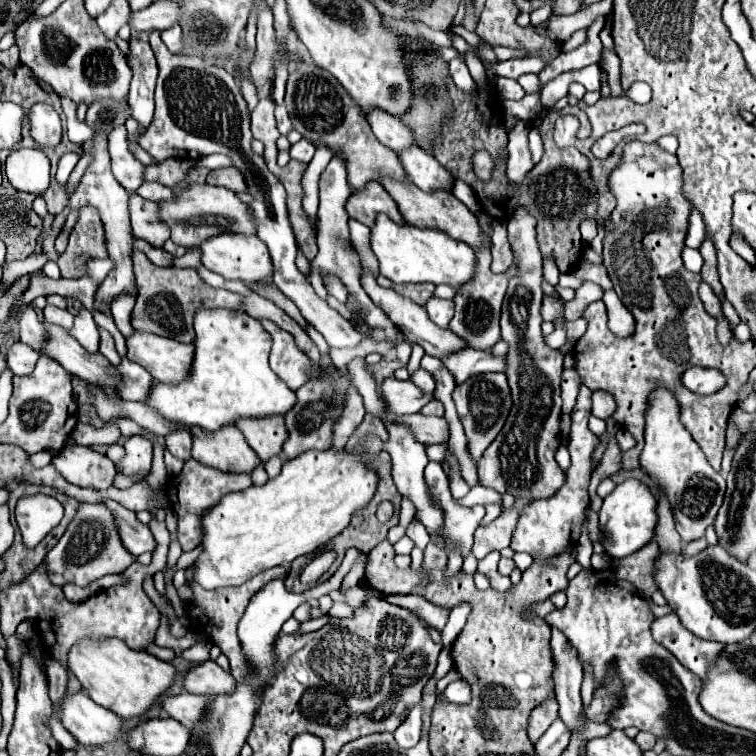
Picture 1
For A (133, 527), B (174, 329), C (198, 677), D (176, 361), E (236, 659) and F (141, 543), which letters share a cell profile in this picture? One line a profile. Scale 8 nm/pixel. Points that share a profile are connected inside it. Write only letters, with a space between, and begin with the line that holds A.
A F
B
C
D
E

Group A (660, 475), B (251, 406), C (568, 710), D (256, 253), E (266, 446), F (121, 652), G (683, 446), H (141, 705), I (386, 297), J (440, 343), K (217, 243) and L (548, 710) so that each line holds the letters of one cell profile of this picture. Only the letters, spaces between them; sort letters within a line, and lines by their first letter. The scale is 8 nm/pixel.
A G
B
C
D K
E
F H
I J
L

